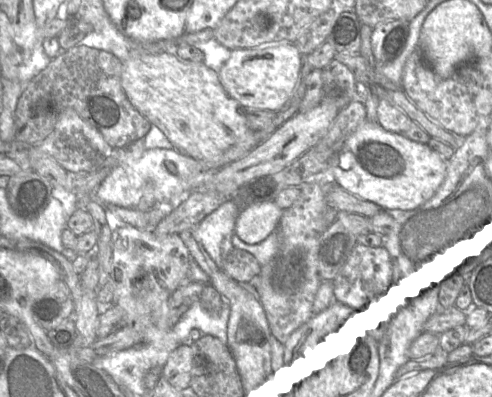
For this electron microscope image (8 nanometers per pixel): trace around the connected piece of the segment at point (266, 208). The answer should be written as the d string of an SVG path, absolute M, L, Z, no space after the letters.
M274 202L248 206L238 215L235 235L246 244L260 244L277 230L282 215L283 211Z

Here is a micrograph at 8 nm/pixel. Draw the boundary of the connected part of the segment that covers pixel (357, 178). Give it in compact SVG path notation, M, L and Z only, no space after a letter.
M366 120L347 138L336 162L331 166L334 184L348 193L378 205L383 211L412 211L425 204L442 184L447 169L439 155L427 145L410 141L403 135L390 133L379 124Z

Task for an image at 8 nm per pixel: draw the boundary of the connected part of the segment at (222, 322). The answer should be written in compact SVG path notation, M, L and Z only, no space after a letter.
M225 299L223 308L218 313L208 312L203 307L201 300L198 300L191 305L172 330L179 338L179 343L185 345L192 345L190 339L192 330L199 330L204 335L211 335L227 345L229 318L230 305Z

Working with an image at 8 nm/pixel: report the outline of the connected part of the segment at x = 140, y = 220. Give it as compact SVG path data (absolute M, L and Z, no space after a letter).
M157 204L146 211L135 208L124 208L116 205L106 205L107 218L121 220L127 225L140 230L152 231L174 208L170 204Z

